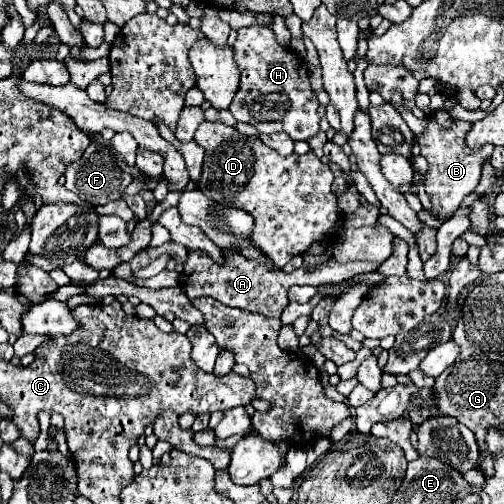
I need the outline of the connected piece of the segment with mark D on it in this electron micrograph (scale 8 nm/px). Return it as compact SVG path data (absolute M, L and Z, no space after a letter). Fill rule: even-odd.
M203 121L195 131L195 143L205 149L199 189L221 205L249 211L255 217L255 245L271 257L279 269L283 269L293 255L305 253L311 243L325 241L333 235L333 229L341 221L337 199L331 191L333 173L313 151L307 155L293 153L283 157L263 145L261 139L241 135L233 127L209 121Z

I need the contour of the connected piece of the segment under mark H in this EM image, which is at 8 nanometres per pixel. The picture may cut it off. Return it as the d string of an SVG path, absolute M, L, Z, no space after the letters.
M269 15L255 17L257 23L239 29L237 39L233 43L233 59L241 71L241 83L229 111L237 121L257 127L259 133L285 131L287 135L291 135L293 141L307 141L319 131L319 101L311 91L307 62L297 57L289 47L277 43L269 27Z

